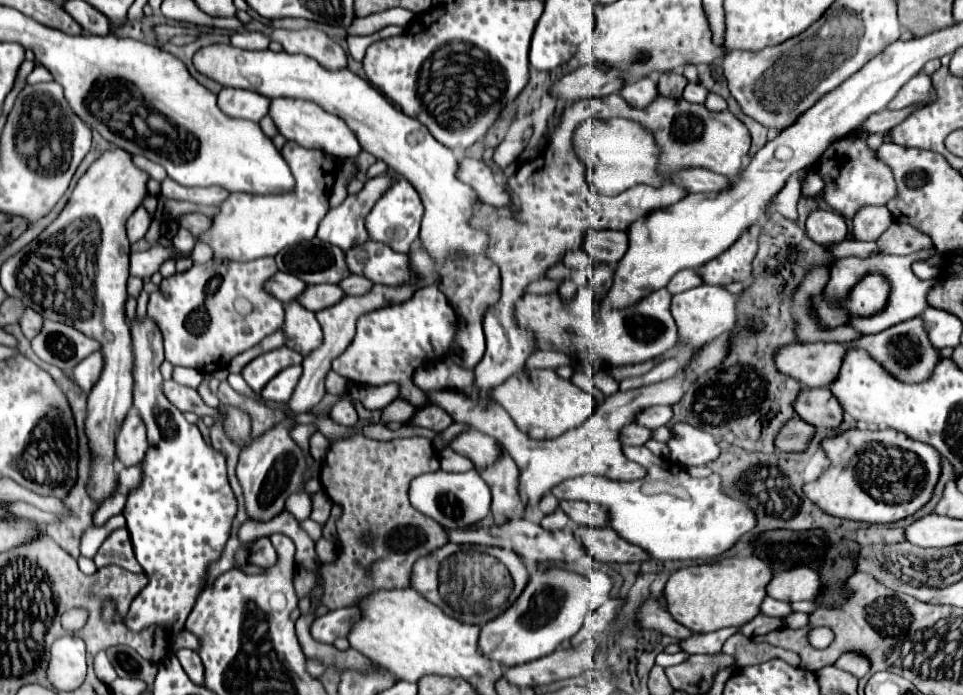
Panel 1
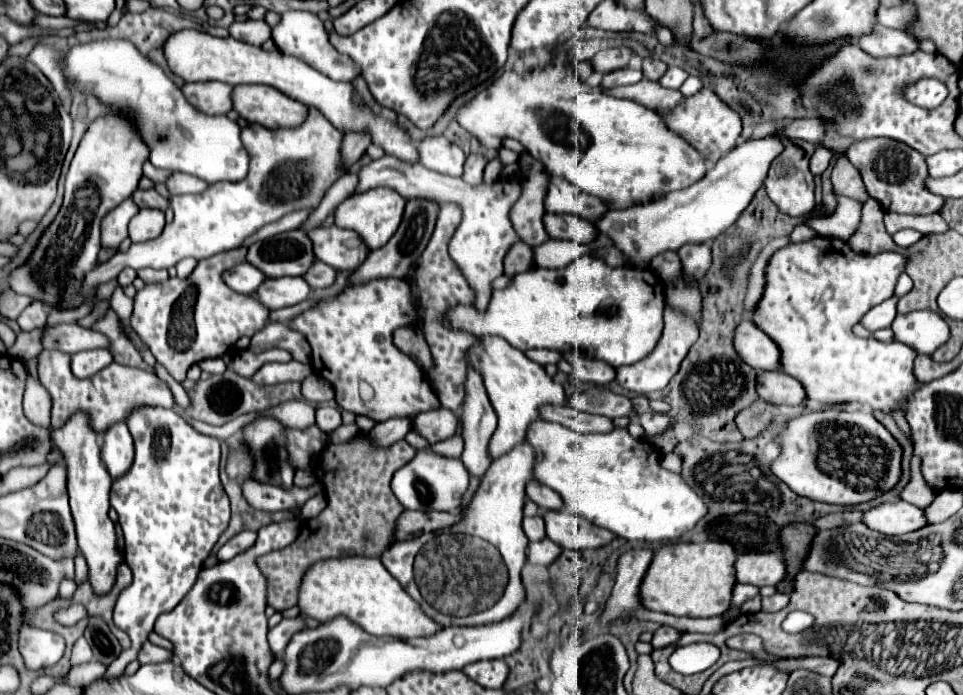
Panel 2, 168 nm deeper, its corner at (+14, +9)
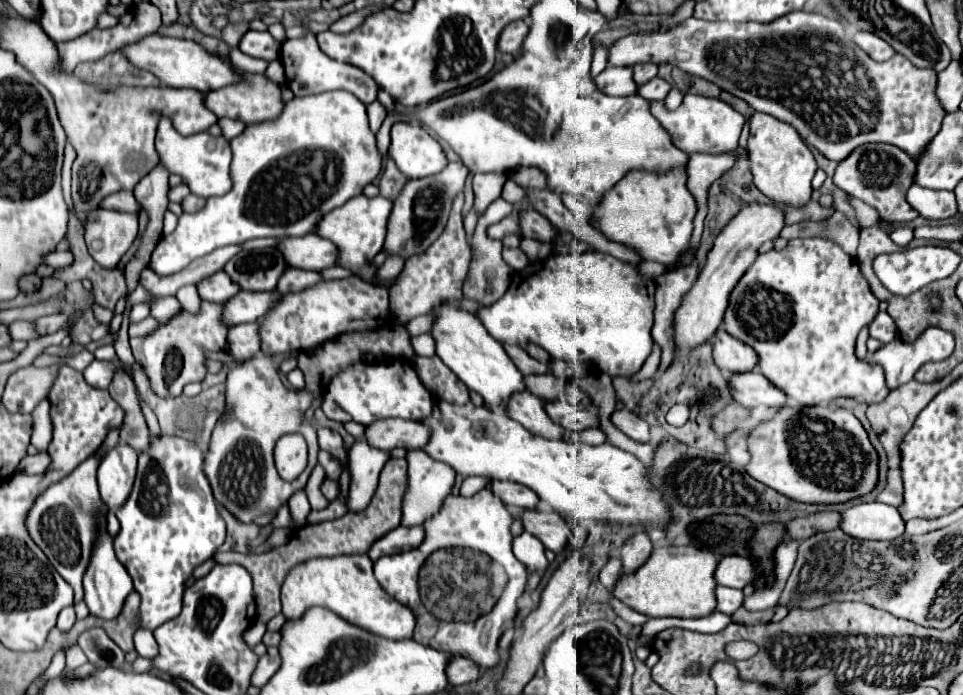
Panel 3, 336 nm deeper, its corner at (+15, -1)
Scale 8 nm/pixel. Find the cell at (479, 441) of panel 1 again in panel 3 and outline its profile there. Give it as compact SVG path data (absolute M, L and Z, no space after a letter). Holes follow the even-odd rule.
M384 418L372 422L364 436L370 446L378 450L392 450L392 448L404 448L414 450L422 448L428 438L430 430L422 426L422 422L404 422L402 418Z

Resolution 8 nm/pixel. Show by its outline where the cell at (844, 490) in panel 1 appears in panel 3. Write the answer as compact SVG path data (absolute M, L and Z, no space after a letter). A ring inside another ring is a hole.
M782 406L770 420L760 422L748 434L746 440L750 452L750 462L746 466L746 472L758 482L764 482L776 492L798 502L808 502L808 504L848 502L852 498L868 494L878 480L878 454L872 448L860 420L846 408L830 410L828 406L804 406L804 408Z

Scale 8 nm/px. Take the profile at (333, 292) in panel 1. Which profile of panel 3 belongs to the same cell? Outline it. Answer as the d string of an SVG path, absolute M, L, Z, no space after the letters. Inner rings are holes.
M240 290L234 298L224 302L224 312L222 312L222 322L226 326L238 326L244 322L258 322L270 308L272 304L280 298L278 292L272 294L252 294L246 290Z

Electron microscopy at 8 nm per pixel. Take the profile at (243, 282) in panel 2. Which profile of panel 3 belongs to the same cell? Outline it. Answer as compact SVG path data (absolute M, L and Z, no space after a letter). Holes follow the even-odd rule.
M220 270L220 272L204 278L202 282L198 282L196 290L198 290L202 300L216 302L216 304L224 304L228 298L232 298L238 292L236 284L228 278L228 274L224 274L224 270Z

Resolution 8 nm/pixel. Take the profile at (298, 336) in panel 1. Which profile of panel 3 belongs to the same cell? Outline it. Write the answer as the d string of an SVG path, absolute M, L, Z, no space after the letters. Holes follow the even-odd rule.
M260 354L230 368L226 380L226 412L212 432L210 448L204 458L204 474L210 482L214 500L244 524L254 524L258 516L278 512L278 508L284 506L294 492L306 486L308 476L316 466L316 454L320 450L316 428L310 420L306 420L304 412L321 392L290 390L282 384L278 376L278 364L288 356L292 354L276 358ZM288 432L298 432L308 442L308 466L292 482L286 482L278 476L272 458L276 440Z

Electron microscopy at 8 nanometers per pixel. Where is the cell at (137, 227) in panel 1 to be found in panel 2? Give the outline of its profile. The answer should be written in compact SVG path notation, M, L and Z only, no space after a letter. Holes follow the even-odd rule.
M131 198L121 202L117 208L113 208L113 212L109 212L109 216L105 216L105 220L101 222L101 244L111 248L119 246L129 236L127 226L137 212L139 206L133 204Z

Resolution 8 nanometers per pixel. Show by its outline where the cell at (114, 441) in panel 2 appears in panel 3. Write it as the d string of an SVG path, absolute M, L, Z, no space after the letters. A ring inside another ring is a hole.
M124 444L112 448L98 468L98 488L108 510L120 508L132 492L138 454Z

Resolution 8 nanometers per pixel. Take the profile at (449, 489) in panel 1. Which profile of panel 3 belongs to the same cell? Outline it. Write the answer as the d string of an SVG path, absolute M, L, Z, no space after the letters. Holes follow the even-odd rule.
M408 450L406 460L408 460L408 490L406 490L404 508L402 508L404 512L402 524L420 526L426 518L430 518L432 514L436 514L436 510L440 510L440 504L450 494L454 486L454 470L448 464L430 458L424 450Z

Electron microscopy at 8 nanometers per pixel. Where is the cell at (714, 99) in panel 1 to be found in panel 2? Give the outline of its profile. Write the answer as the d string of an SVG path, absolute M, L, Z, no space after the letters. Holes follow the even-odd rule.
M689 76L689 78L683 82L683 86L679 88L679 92L681 92L683 96L693 96L693 94L697 94L701 88L703 88L703 82L701 82L697 76Z

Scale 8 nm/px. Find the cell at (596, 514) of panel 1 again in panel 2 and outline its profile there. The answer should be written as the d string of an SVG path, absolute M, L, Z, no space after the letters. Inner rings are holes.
M531 480L531 482L529 482L529 488L527 488L525 492L527 492L527 498L533 500L543 512L563 508L561 496L557 496L555 490L551 490L549 486L543 486L543 484L537 482L537 480Z

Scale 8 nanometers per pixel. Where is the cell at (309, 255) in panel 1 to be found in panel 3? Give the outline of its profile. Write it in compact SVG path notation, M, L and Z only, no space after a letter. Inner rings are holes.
M262 248L232 256L224 266L224 272L242 290L272 292L286 268L288 266L276 248Z

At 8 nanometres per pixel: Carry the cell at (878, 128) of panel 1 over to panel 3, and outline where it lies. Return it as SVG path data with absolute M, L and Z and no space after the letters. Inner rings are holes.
M690 154L688 156L688 188L694 192L698 200L698 214L694 218L694 228L702 230L702 222L706 218L706 196L708 196L708 186L720 178L726 170L734 166L734 154L718 154L718 156L708 156L708 154Z

